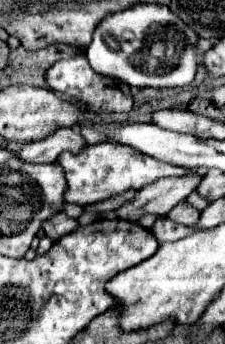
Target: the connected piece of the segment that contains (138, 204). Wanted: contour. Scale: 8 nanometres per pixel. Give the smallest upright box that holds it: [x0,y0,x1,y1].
[117,170,203,220]

